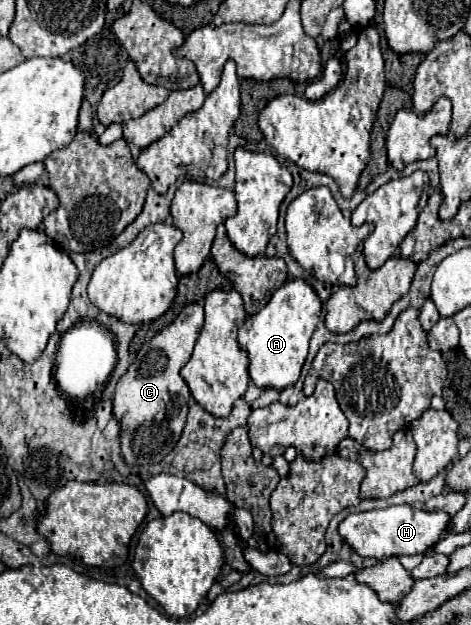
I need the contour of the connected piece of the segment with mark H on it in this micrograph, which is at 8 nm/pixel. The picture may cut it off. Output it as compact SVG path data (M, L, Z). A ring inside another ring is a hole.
M389 506L385 510L369 510L369 512L355 512L349 514L339 524L339 536L351 550L363 558L389 558L401 554L421 554L429 550L447 530L449 516L445 512L425 512L419 508L403 506Z

